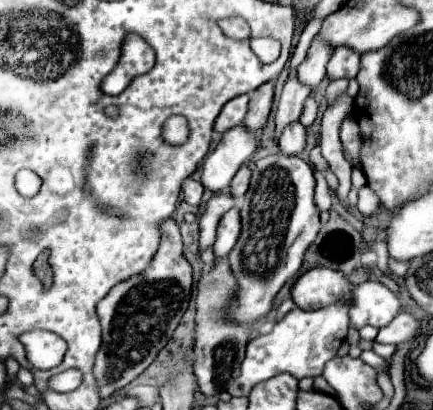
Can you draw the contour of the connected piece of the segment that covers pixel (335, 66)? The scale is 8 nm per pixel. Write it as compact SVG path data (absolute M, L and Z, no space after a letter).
M340 45L334 49L332 59L328 61L328 77L330 79L352 79L358 73L360 65L360 53L354 53L354 49L346 49L346 45Z

